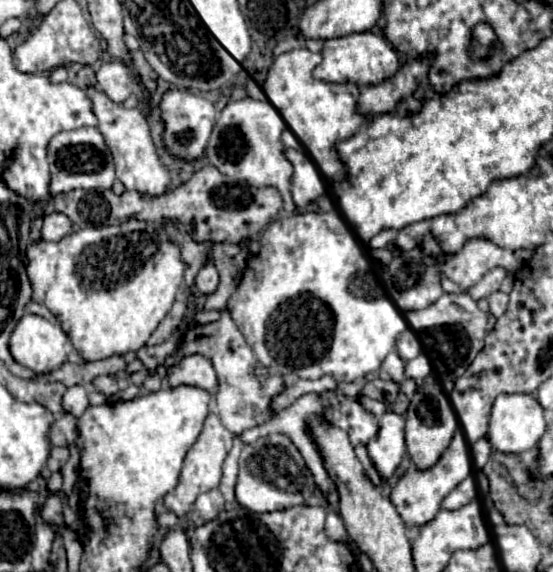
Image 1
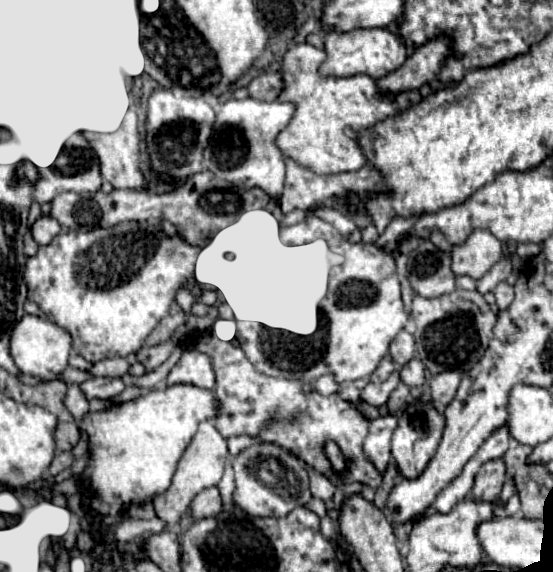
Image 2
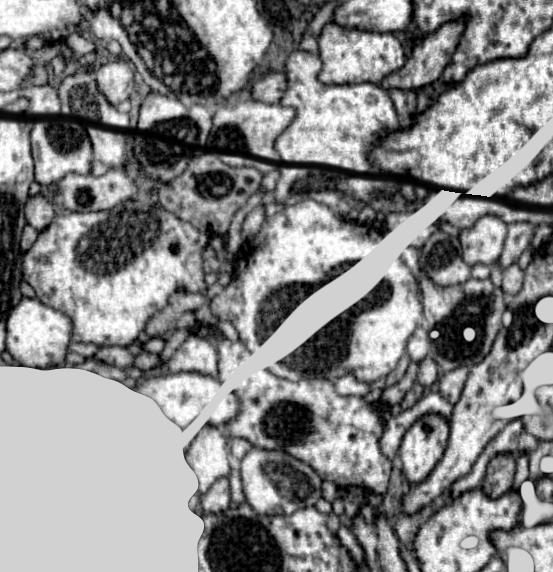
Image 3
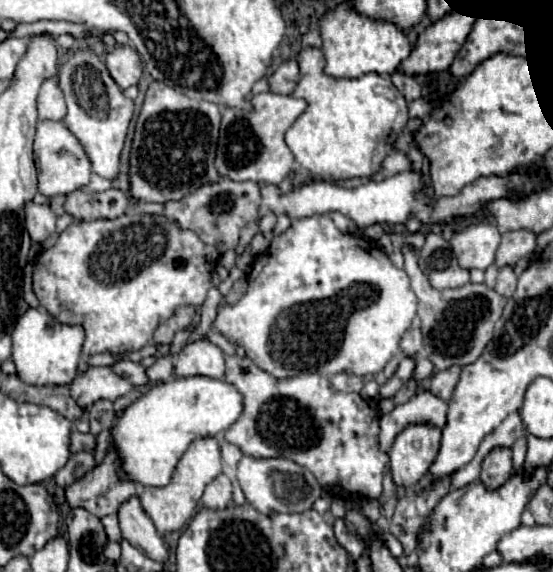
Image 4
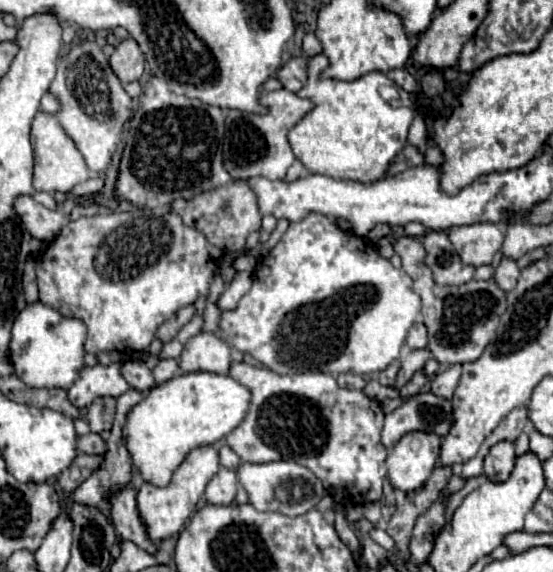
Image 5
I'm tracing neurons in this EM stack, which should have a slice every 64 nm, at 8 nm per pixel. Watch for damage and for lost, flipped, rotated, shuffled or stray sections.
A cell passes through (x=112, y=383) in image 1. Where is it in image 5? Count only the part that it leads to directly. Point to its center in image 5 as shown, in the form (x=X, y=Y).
(x=102, y=380)

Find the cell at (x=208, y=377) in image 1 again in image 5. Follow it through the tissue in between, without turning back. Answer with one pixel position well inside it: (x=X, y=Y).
(x=207, y=352)

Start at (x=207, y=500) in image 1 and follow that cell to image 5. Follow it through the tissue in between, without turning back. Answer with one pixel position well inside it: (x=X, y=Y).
(x=222, y=490)

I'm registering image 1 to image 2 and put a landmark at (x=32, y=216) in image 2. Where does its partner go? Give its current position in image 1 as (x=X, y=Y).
(x=40, y=212)

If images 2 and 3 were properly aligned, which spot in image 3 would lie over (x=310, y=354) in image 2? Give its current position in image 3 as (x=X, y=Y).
(x=323, y=357)

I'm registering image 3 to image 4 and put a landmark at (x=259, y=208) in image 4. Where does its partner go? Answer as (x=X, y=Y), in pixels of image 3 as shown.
(x=253, y=190)

